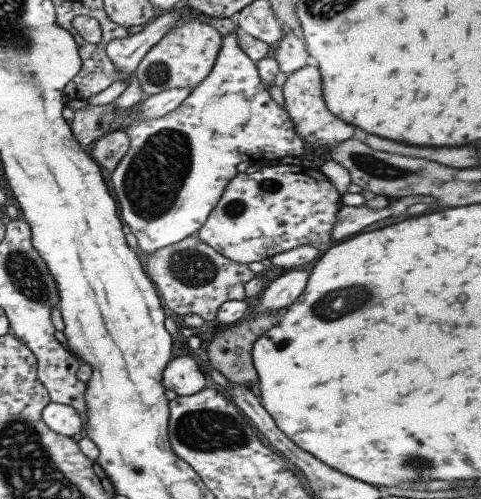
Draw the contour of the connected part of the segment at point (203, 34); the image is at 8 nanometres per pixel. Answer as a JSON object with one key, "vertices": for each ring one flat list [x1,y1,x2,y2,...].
{"vertices":[[198,20,183,23,181,27,166,33,157,44,153,45,136,66,133,76,139,81,139,86,145,97,169,90,171,88,193,88,197,86,208,74,215,62,215,57,221,48,222,36,211,25]]}

